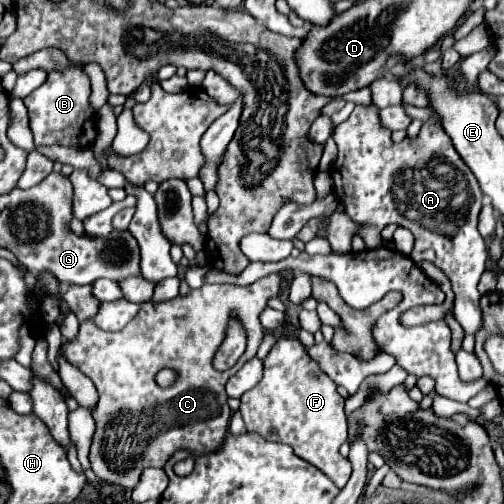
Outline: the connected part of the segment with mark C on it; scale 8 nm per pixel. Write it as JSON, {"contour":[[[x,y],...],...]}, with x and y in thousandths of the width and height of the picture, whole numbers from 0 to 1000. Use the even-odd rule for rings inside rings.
{"contour":[[[536,542],[484,569],[429,565],[429,562],[401,565],[393,573],[381,573],[373,585],[349,589],[333,601],[317,605],[302,605],[298,597],[282,601],[278,625],[270,625],[270,633],[262,633],[246,653],[226,661],[202,657],[179,637],[159,641],[159,665],[147,677],[127,681],[127,704],[135,704],[135,716],[159,728],[159,736],[167,736],[167,744],[183,752],[194,776],[194,800],[183,815],[183,827],[190,835],[190,855],[183,867],[175,911],[183,935],[202,958],[234,962],[242,974],[262,974],[274,962],[274,950],[290,927],[325,927],[329,911],[349,891],[373,891],[379,899],[375,921],[367,921],[369,944],[385,929],[385,903],[429,895],[437,887],[452,855],[452,831],[460,823],[444,764],[488,716],[508,708],[508,696],[524,673],[516,621],[532,609],[536,593],[556,585],[560,569],[563,569],[560,542]],[[460,617],[468,617],[468,625],[484,641],[484,653],[492,657],[492,688],[460,732],[437,740],[421,728],[421,708],[440,681]],[[325,728],[345,728],[353,736],[353,756],[337,772],[317,772],[306,756],[306,744]]]}

